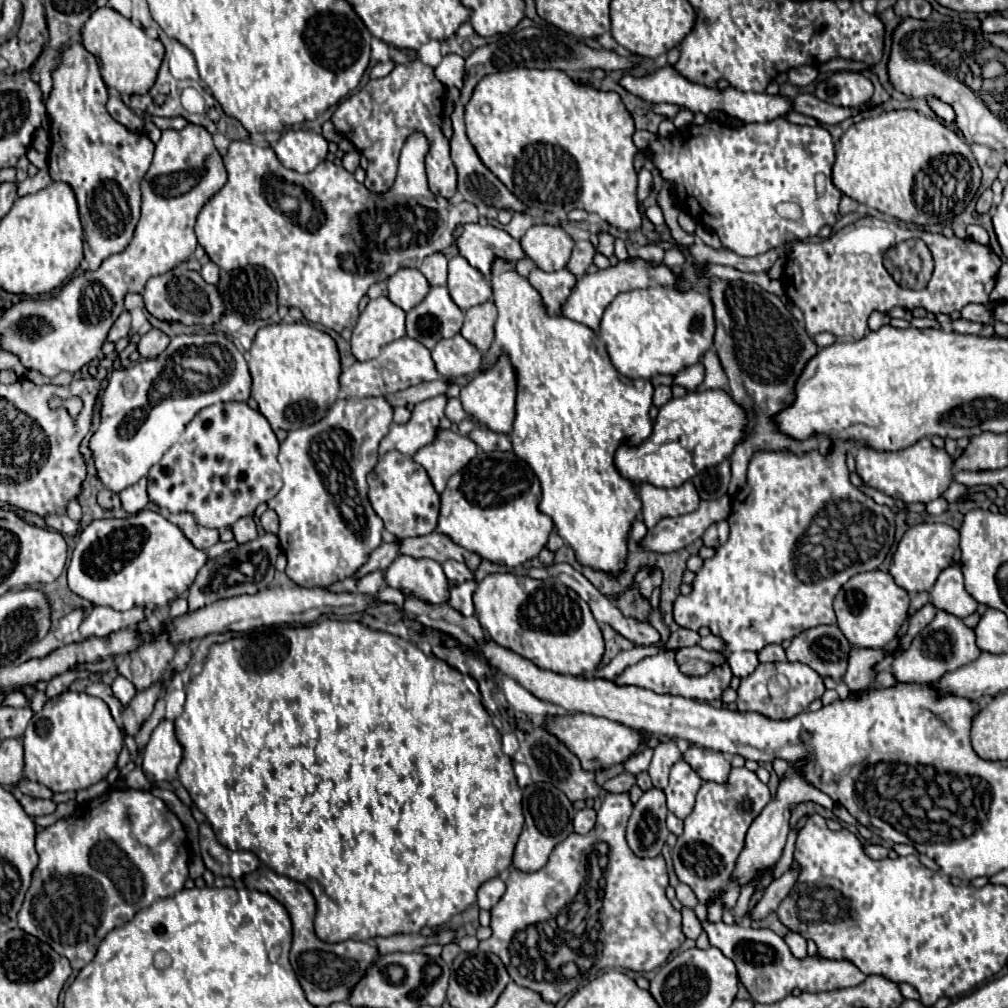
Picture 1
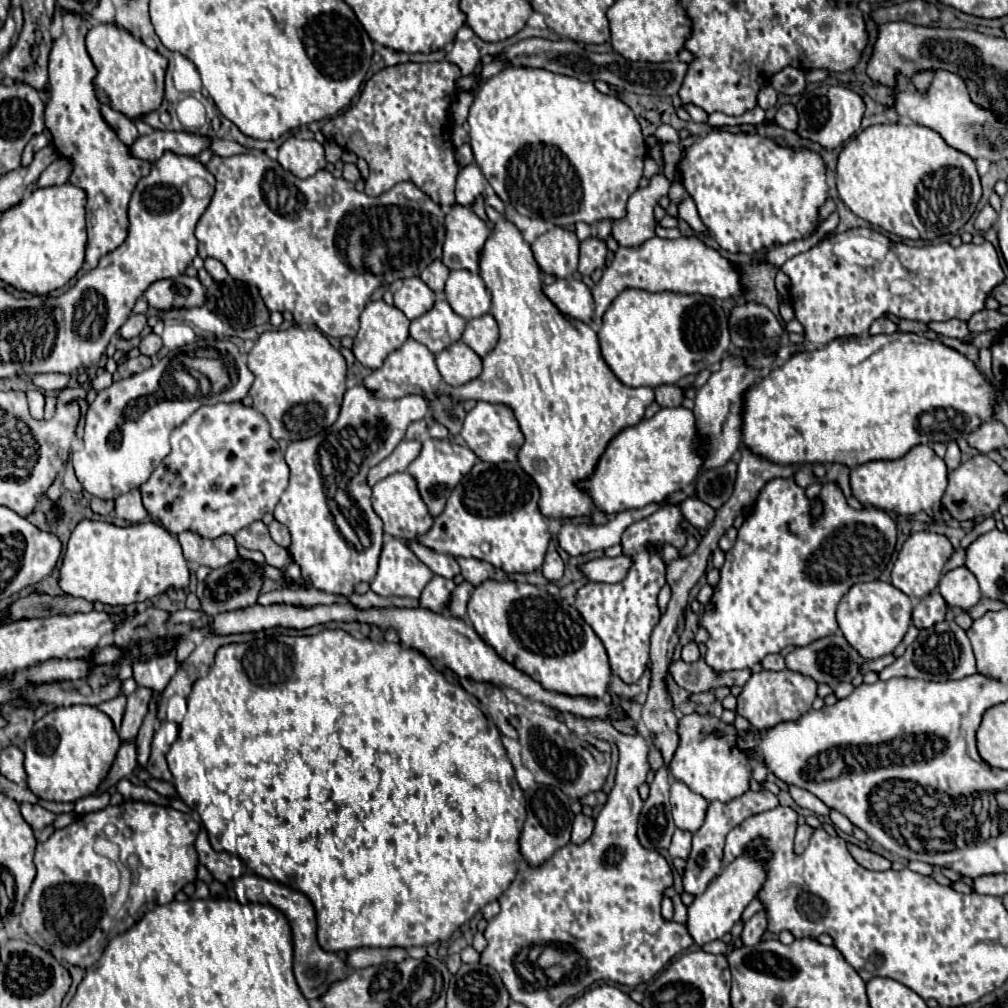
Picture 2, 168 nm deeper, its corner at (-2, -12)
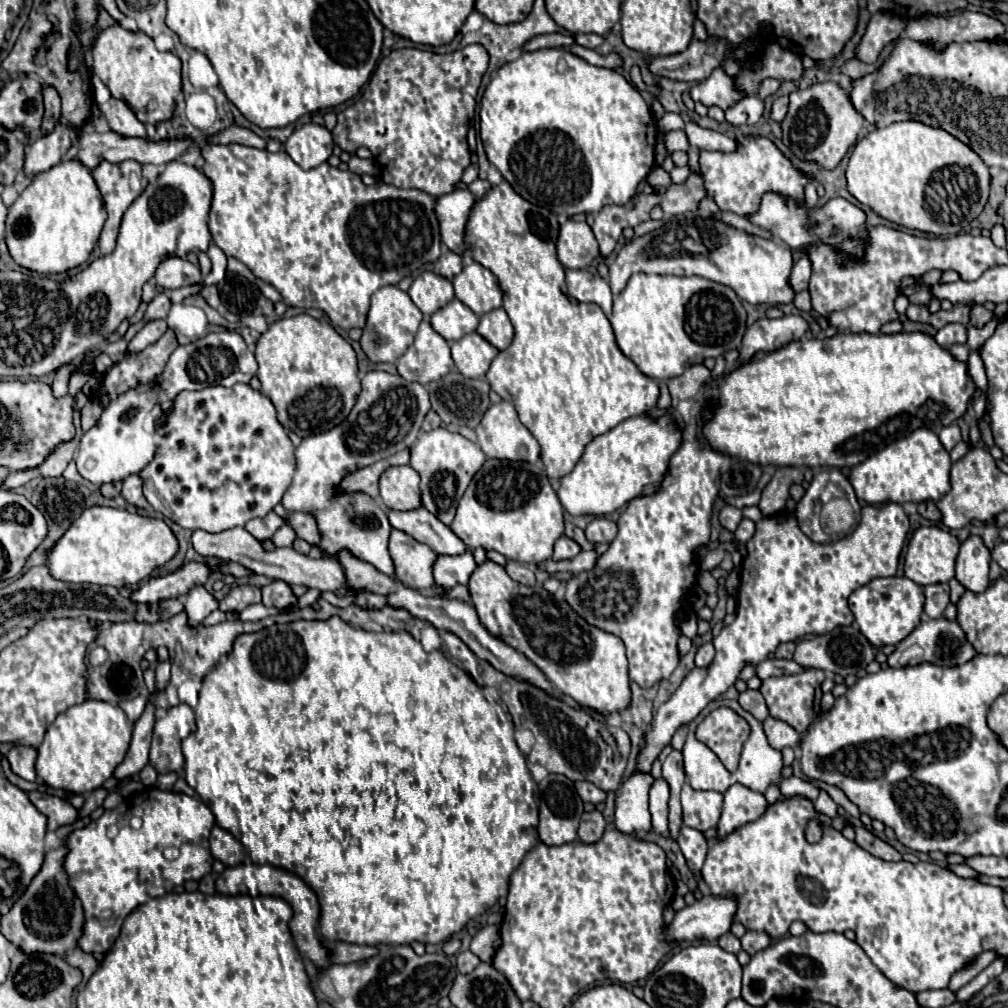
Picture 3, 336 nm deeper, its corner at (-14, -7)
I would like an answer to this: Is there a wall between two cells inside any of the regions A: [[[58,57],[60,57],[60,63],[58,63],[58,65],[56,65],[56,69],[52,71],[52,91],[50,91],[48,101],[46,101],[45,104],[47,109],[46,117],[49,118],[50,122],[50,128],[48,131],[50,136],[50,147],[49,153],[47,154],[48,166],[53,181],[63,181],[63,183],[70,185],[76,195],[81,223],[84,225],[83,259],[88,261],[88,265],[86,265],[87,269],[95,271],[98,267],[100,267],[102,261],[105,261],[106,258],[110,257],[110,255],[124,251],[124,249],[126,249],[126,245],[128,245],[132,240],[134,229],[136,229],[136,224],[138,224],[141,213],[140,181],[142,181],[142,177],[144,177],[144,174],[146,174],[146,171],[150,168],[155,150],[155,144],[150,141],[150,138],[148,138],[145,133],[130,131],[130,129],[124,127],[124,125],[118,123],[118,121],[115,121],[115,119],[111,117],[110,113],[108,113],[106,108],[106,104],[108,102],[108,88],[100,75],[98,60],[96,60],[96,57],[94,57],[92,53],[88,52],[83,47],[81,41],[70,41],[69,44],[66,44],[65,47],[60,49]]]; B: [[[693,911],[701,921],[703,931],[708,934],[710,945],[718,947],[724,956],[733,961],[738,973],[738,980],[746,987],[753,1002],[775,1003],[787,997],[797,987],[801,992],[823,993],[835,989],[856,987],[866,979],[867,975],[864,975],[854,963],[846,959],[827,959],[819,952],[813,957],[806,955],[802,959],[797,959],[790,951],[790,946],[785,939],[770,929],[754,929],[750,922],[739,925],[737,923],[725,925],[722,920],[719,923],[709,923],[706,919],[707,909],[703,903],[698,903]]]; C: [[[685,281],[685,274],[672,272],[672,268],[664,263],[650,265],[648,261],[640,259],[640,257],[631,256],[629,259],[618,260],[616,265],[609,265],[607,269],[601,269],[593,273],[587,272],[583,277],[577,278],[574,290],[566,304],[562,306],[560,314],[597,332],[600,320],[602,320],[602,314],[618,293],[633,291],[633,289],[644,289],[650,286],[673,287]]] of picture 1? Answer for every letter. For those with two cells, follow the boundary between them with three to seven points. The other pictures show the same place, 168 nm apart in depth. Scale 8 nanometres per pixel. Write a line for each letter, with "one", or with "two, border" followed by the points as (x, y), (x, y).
A: one
B: one
C: one

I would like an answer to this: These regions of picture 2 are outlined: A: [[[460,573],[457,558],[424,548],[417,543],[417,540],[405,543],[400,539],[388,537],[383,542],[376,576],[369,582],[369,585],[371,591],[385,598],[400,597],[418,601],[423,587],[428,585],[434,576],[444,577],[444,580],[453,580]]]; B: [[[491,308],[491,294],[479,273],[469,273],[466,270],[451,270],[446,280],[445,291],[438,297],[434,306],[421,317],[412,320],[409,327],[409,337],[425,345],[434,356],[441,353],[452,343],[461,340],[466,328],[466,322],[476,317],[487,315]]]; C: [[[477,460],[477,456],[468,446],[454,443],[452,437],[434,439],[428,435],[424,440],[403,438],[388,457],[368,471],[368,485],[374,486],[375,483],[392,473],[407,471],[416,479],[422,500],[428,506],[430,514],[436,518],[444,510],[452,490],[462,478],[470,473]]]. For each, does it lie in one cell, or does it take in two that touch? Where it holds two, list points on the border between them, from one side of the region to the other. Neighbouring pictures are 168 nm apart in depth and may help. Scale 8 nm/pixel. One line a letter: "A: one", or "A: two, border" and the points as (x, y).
A: two, border (408, 543), (407, 545), (412, 552), (435, 575)
B: two, border (442, 296), (454, 310), (467, 321)
C: two, border (421, 440), (420, 452), (409, 463), (406, 468), (407, 470)

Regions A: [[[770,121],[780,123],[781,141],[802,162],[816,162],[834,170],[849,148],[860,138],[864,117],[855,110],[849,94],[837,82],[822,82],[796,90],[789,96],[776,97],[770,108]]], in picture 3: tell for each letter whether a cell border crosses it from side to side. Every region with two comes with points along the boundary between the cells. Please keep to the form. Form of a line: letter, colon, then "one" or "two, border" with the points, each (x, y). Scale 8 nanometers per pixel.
A: two, border (789, 96), (787, 111), (780, 122)

